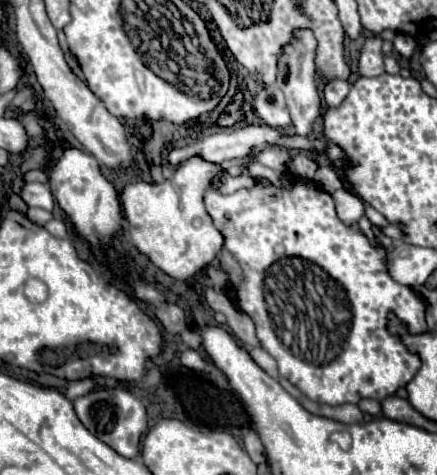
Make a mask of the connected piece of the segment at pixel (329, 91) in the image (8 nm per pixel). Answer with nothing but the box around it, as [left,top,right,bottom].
[324,80,350,106]

